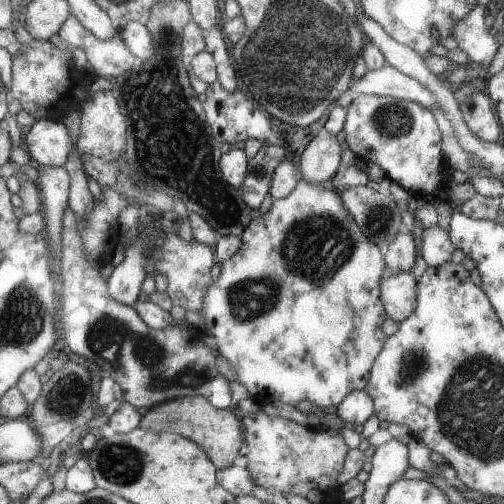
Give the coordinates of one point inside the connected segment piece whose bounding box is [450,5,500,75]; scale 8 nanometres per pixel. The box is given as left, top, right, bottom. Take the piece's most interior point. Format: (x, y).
(471, 33)

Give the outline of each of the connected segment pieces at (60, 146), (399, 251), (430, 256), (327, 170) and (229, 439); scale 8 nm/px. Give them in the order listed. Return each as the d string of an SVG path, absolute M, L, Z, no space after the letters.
M38 119L24 129L21 147L36 166L62 166L72 152L72 140L66 126L58 119Z
M399 232L395 240L386 243L387 266L391 275L410 271L416 260L416 242L412 234Z
M438 224L424 228L421 237L422 258L428 266L436 267L451 260L455 247L445 228L438 226Z
M326 128L321 129L300 154L300 178L318 185L331 180L339 171L342 154L343 146L337 136L330 134Z
M184 396L150 408L141 417L139 427L152 430L156 433L178 433L188 436L189 440L195 441L207 453L216 460L216 469L232 467L232 462L238 456L238 450L242 448L242 424L232 414L234 407L229 409L216 409L204 396Z

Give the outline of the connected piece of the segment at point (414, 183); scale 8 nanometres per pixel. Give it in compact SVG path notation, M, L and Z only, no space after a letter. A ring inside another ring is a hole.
M360 95L355 97L347 107L348 115L344 124L346 142L349 150L352 150L360 160L371 160L378 164L391 181L397 182L409 193L417 195L432 194L442 186L448 177L449 164L444 164L442 156L442 134L436 126L434 114L426 106L410 100L377 95Z

